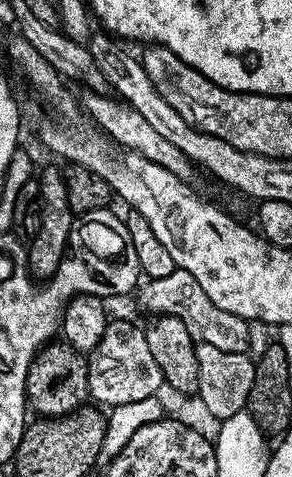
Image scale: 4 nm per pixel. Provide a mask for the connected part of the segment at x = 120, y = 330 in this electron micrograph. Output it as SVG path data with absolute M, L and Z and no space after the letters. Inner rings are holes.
M107 321L100 344L89 355L86 363L90 398L106 408L132 404L136 400L153 398L162 385L162 373L148 349L145 329L130 322ZM98 401L98 402L97 402ZM106 405L106 406L105 406Z

